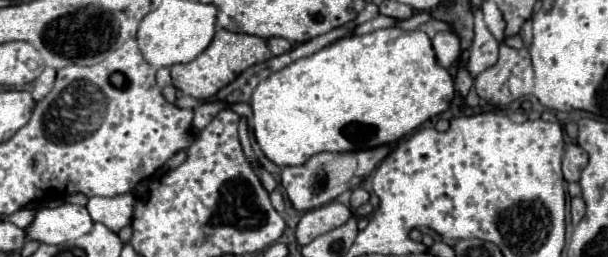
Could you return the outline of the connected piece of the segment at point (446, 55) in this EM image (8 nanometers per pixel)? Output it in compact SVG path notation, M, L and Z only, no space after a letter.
M440 31L432 39L436 59L442 67L450 67L460 55L460 39L452 31Z

